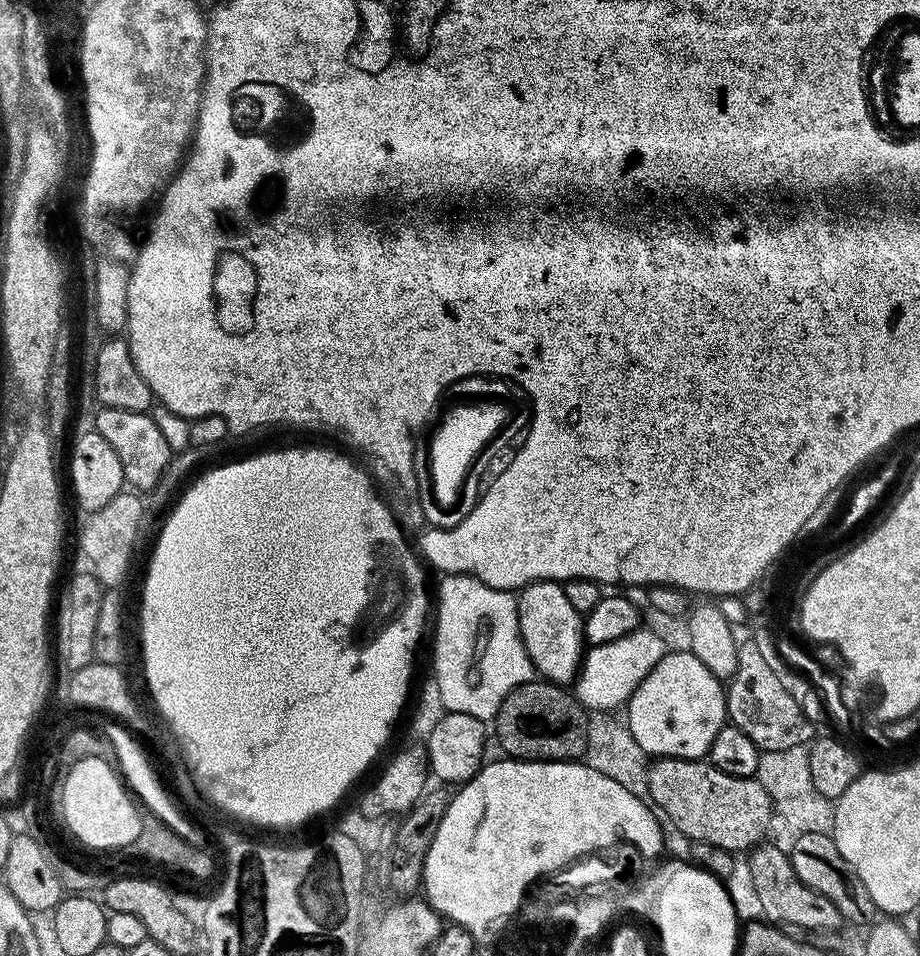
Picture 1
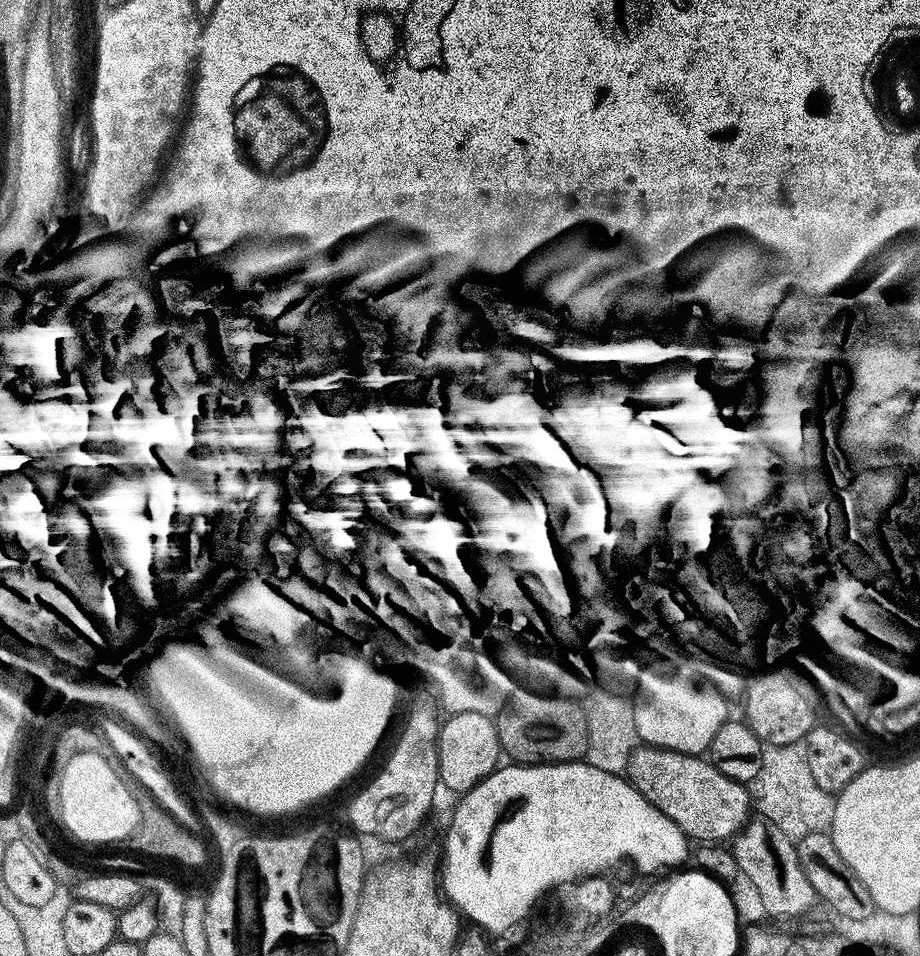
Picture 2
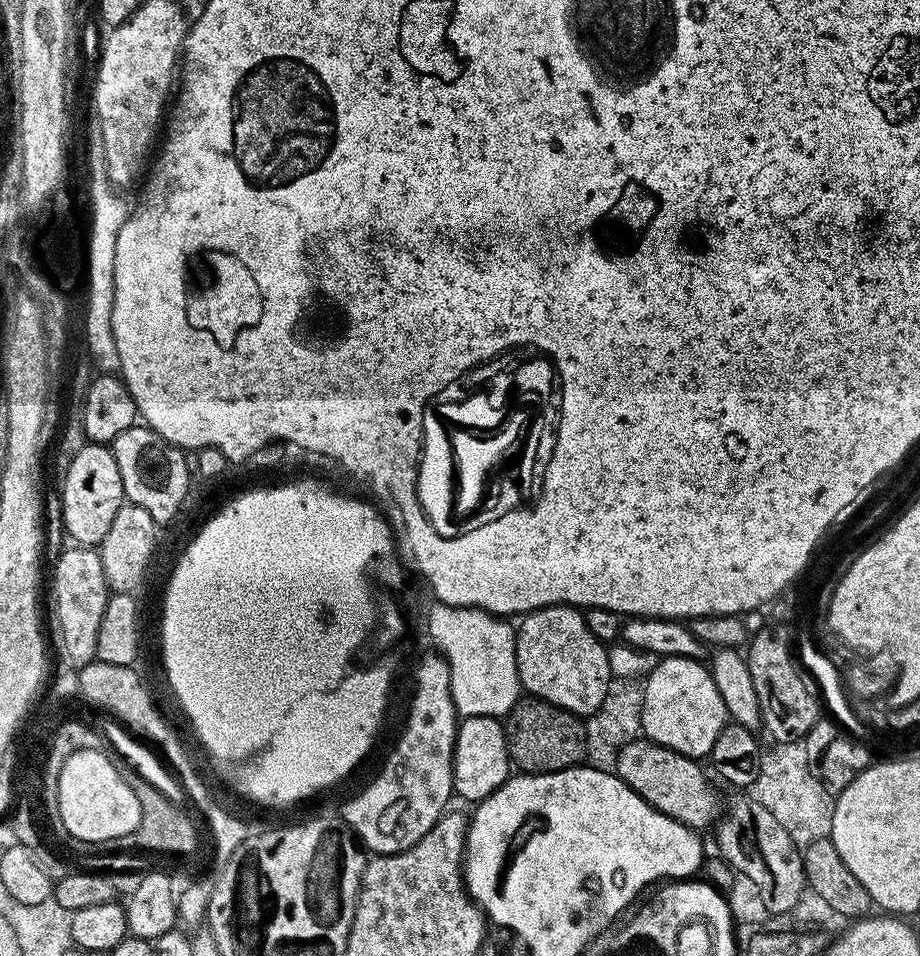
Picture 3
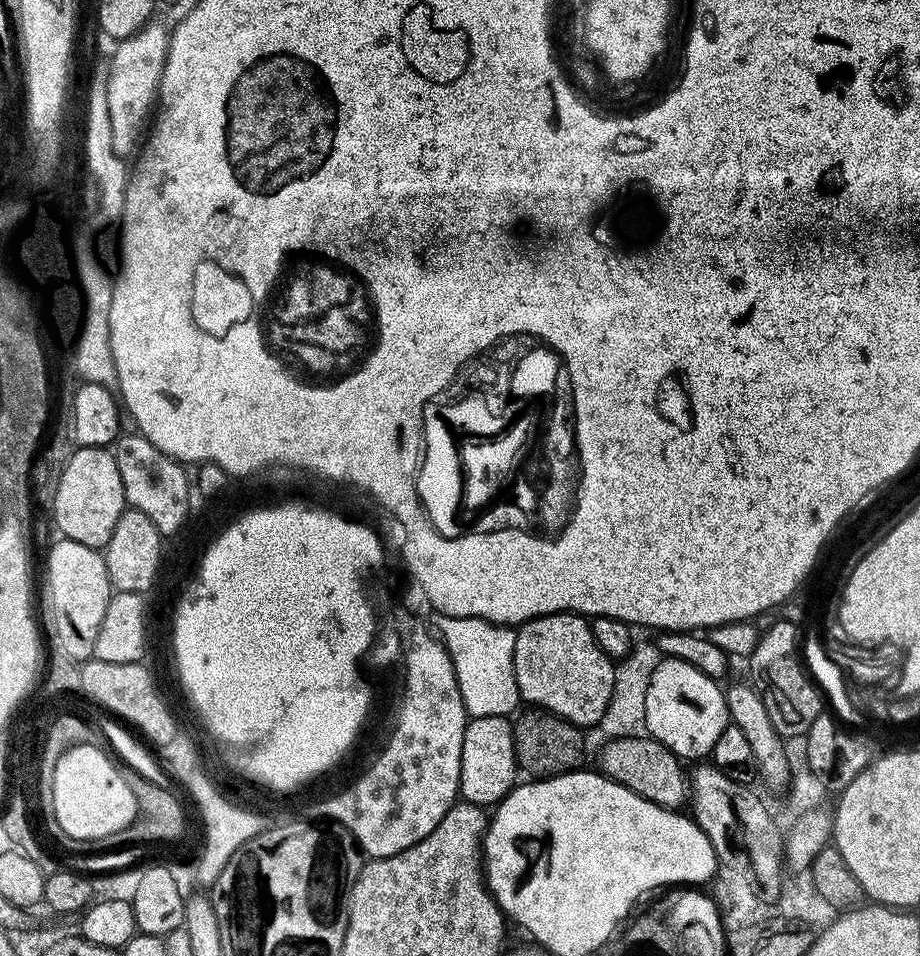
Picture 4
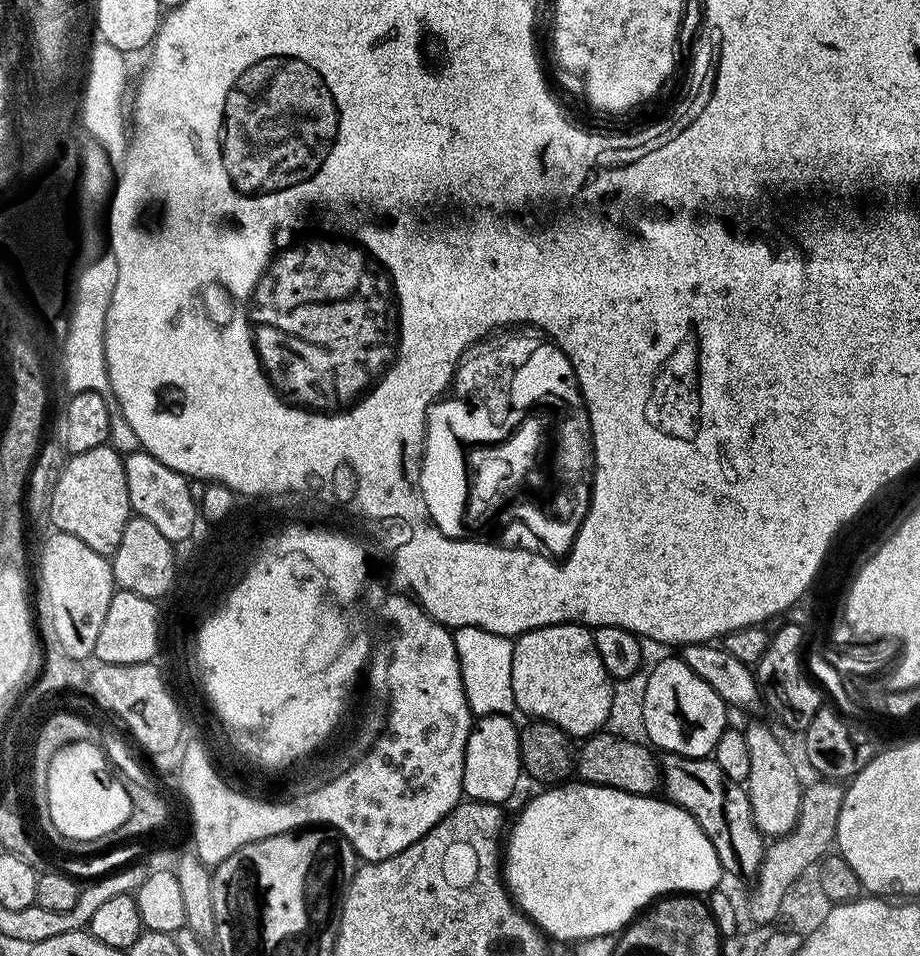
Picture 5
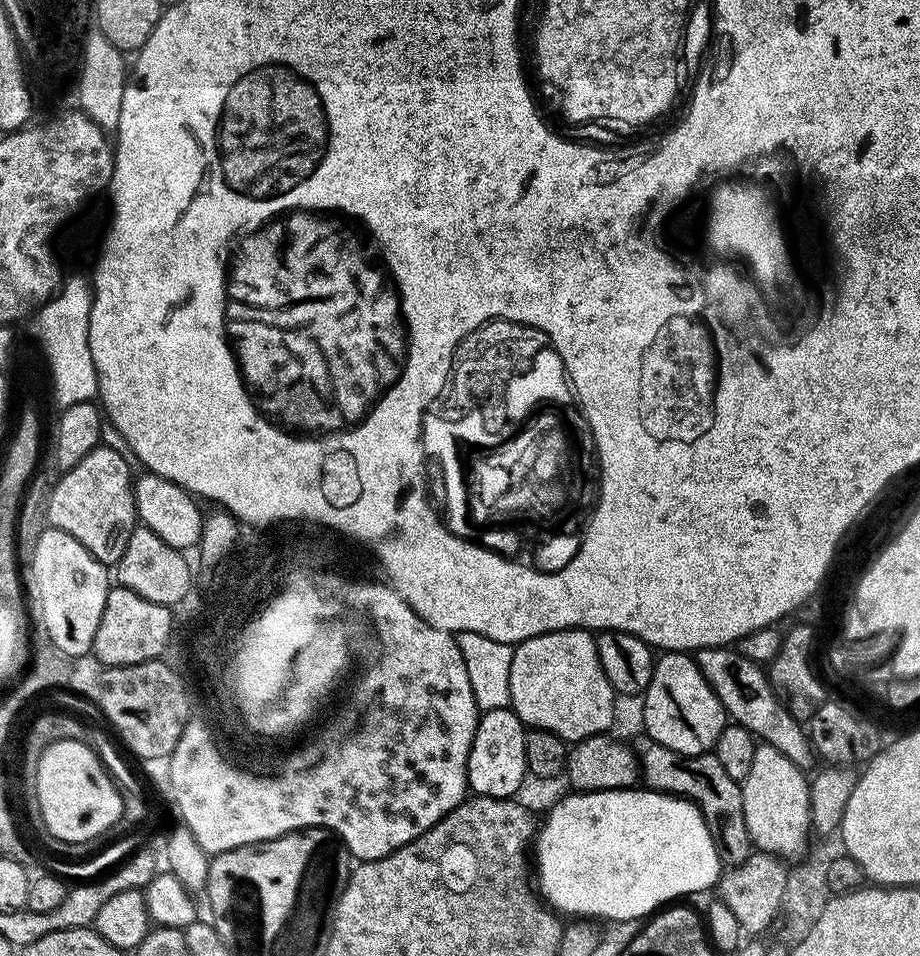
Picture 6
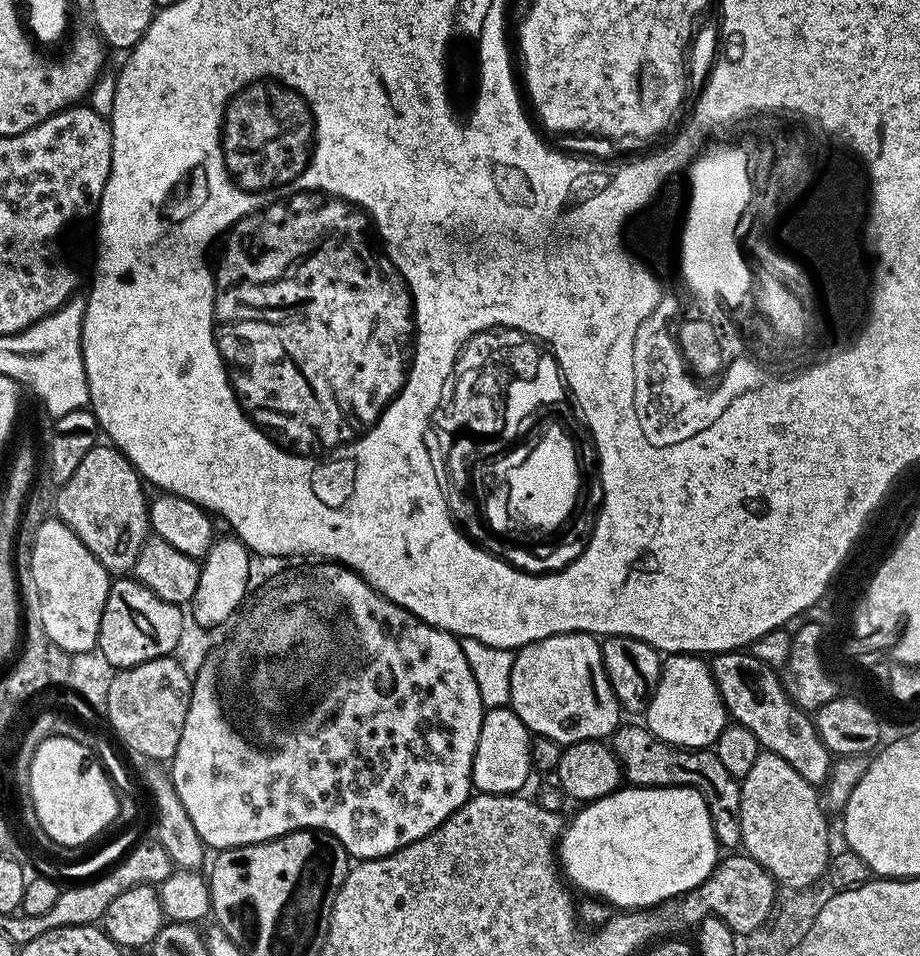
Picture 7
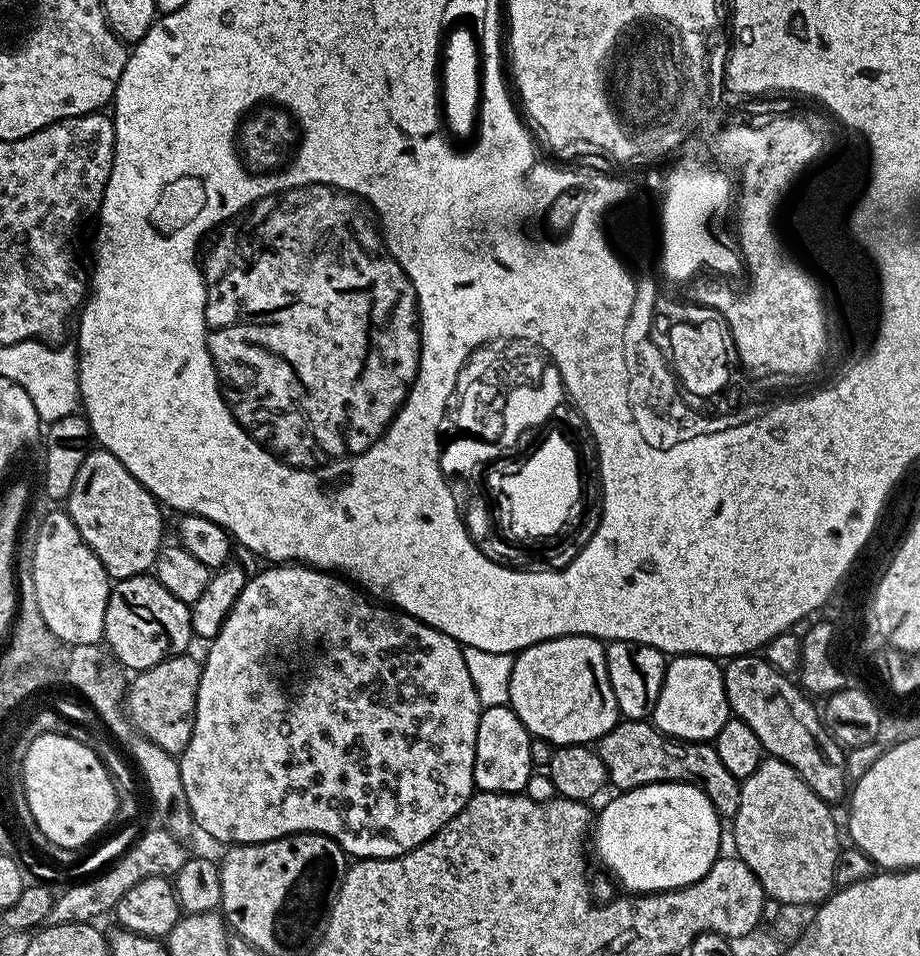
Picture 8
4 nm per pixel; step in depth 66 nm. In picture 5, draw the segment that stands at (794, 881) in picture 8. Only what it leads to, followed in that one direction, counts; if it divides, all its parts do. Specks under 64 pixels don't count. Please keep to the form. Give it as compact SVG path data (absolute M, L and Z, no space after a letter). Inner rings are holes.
M764 724L745 727L743 734L746 747L750 749L750 774L746 781L746 791L754 822L765 837L785 835L791 831L799 818L802 793L802 783L800 784L800 776L792 765L792 756L784 749L783 742Z

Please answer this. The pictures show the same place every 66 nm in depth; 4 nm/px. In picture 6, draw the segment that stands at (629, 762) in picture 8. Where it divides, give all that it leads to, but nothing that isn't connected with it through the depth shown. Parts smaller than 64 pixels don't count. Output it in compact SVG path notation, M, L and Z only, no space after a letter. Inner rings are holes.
M647 734L635 737L634 751L640 760L643 783L651 791L690 800L699 808L725 865L740 864L750 855L754 847L751 838L748 837L746 818L742 810L741 781L726 774L722 762L718 762L715 754L712 752L703 752L697 756L678 754L678 750L670 750L654 742Z

